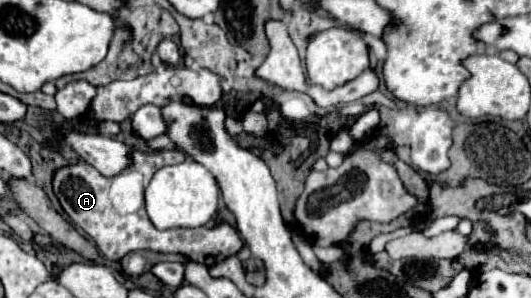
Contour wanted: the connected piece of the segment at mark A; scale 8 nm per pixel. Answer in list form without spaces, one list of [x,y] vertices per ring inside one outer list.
[[[77,162],[63,168],[57,168],[53,174],[53,192],[63,208],[63,212],[69,216],[71,224],[79,226],[87,236],[93,238],[97,248],[107,260],[121,260],[125,254],[133,250],[153,250],[163,254],[183,254],[193,262],[213,266],[233,254],[237,254],[243,248],[243,240],[239,232],[229,224],[217,224],[213,228],[173,228],[173,230],[157,230],[145,208],[139,208],[133,214],[119,216],[111,202],[109,202],[109,186],[113,178],[101,176],[91,164]]]

